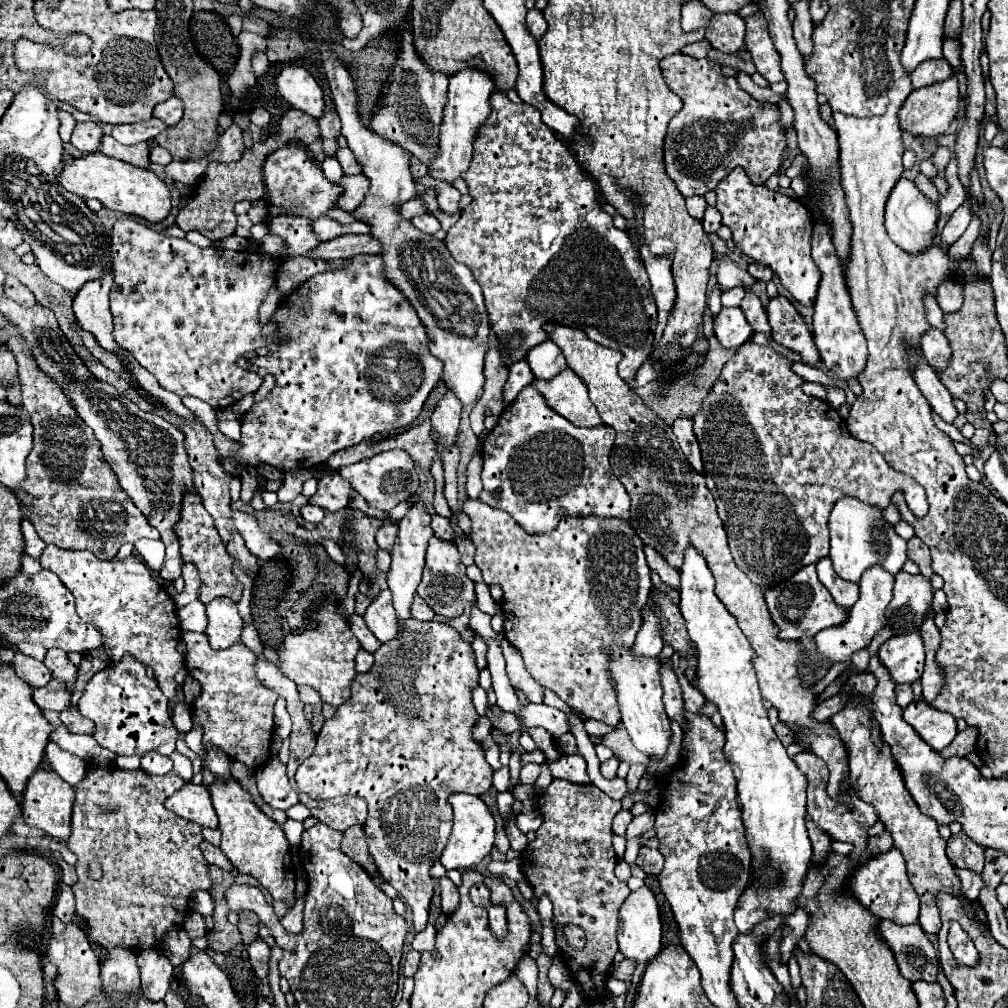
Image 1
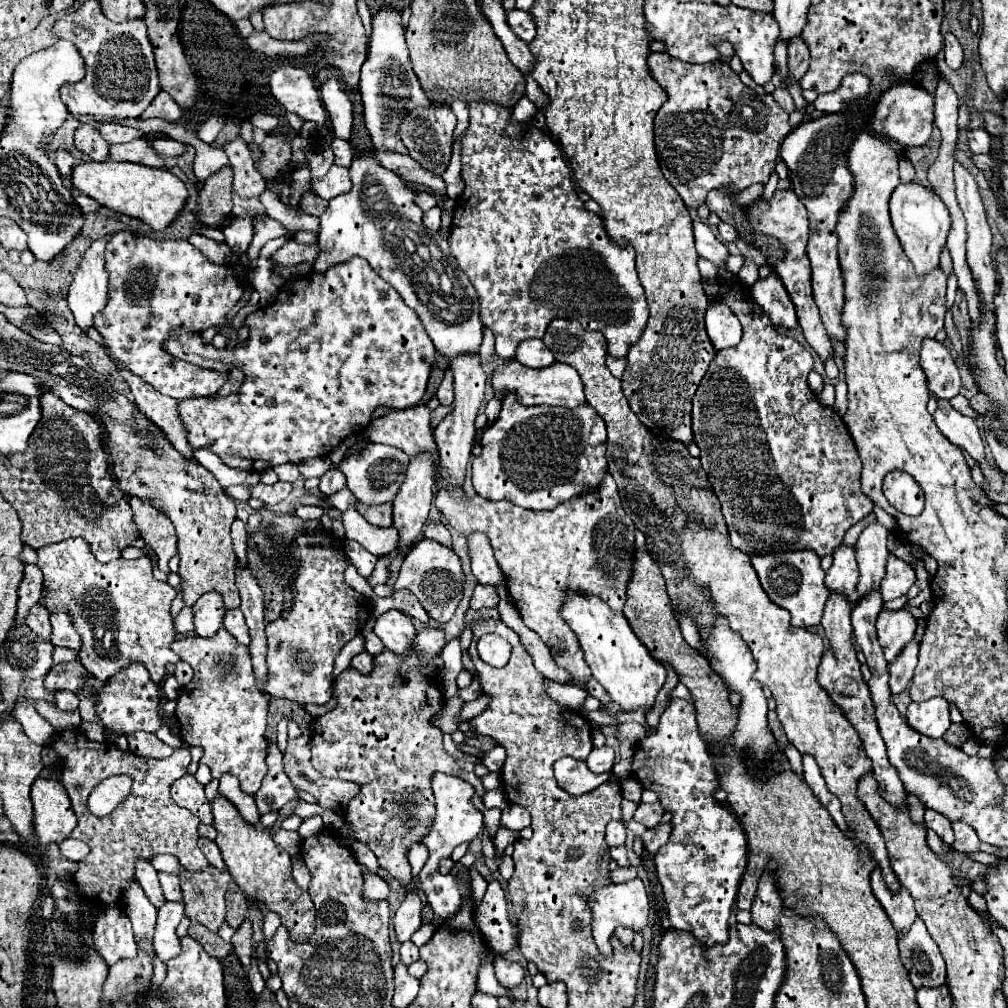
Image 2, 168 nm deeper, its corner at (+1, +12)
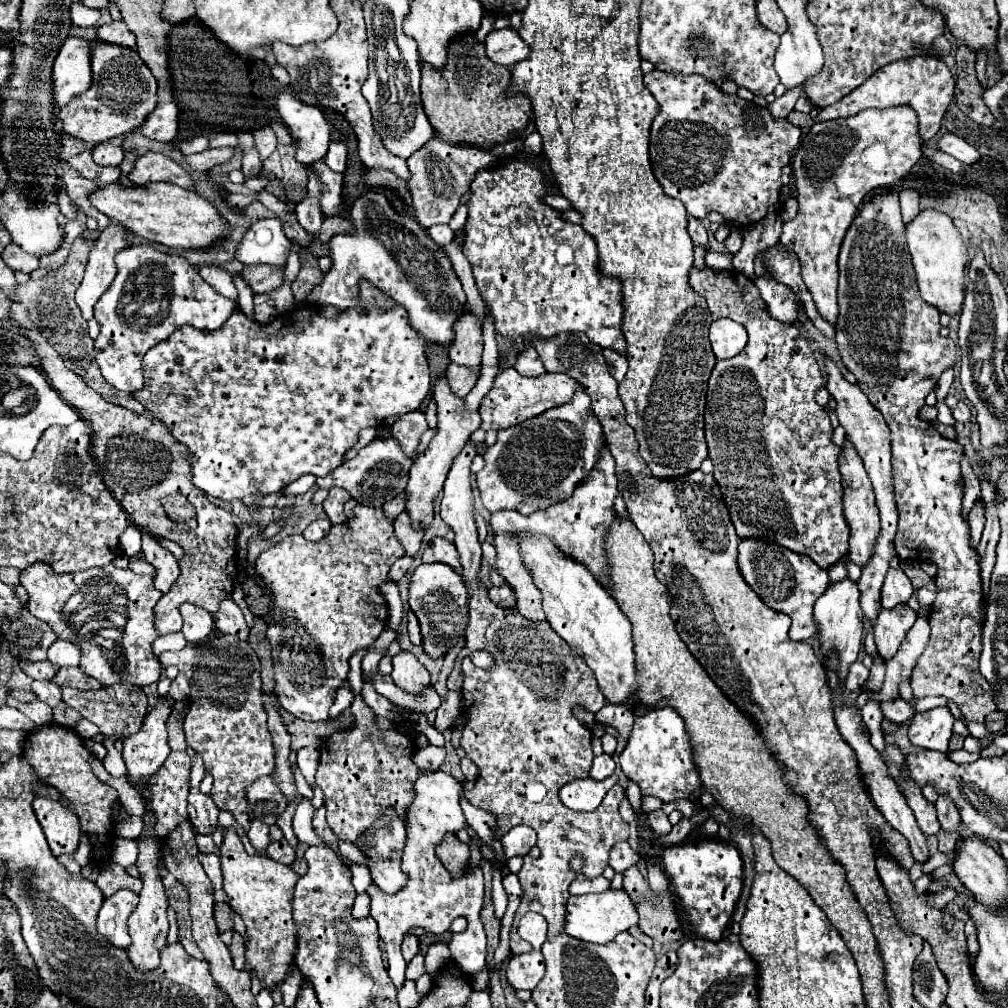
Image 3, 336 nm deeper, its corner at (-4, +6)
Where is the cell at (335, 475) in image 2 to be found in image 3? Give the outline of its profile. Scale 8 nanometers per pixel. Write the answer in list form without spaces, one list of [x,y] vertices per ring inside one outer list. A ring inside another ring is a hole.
[[[332,487],[332,489],[330,489],[330,495],[328,495],[328,499],[326,499],[322,505],[324,505],[324,511],[326,511],[328,519],[332,521],[332,525],[346,521],[344,503],[346,503],[348,499],[350,499],[350,493],[348,493],[346,489],[340,489],[340,487]]]

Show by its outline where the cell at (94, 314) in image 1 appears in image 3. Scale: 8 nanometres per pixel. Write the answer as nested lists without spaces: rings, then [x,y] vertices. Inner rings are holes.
[[[118,223],[108,225],[96,245],[90,251],[84,279],[76,291],[76,303],[82,311],[84,319],[94,317],[94,305],[102,297],[102,293],[110,287],[110,283],[116,277],[116,263],[114,257],[118,251],[130,247],[130,241],[126,237],[126,229]]]

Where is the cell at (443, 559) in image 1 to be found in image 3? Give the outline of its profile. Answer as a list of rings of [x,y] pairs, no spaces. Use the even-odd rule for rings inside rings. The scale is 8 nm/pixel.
[[[418,565],[410,581],[410,609],[418,617],[422,649],[430,659],[444,657],[462,637],[468,625],[468,591],[462,577],[448,565]]]

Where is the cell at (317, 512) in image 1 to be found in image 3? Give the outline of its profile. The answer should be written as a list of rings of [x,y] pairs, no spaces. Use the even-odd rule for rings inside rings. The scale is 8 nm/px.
[[[316,519],[316,521],[312,521],[312,523],[304,529],[302,535],[304,535],[308,541],[320,541],[324,535],[328,535],[330,527],[332,527],[332,523],[330,523],[328,519]]]

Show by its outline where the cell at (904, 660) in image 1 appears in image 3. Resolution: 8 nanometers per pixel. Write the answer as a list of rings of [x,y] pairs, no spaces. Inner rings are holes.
[[[904,603],[896,605],[896,609],[882,609],[874,621],[874,643],[882,659],[892,659],[900,641],[914,625],[916,613]]]

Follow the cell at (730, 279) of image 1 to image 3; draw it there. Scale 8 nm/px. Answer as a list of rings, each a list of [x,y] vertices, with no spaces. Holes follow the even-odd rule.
[[[688,217],[688,233],[696,245],[708,247],[708,229],[704,227],[704,223],[700,219]]]

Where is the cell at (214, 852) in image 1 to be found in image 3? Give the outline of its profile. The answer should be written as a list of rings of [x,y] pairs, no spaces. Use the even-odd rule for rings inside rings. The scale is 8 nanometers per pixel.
[[[210,853],[210,855],[198,855],[198,861],[202,863],[202,869],[204,873],[208,875],[208,879],[212,881],[212,889],[218,891],[222,889],[222,871],[220,871],[220,857],[216,853]]]

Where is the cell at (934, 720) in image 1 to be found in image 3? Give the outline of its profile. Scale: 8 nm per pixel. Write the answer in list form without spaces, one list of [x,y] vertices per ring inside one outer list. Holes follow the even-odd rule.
[[[934,707],[924,713],[916,713],[910,721],[908,739],[912,745],[930,751],[948,751],[948,741],[952,737],[954,717],[948,707]]]

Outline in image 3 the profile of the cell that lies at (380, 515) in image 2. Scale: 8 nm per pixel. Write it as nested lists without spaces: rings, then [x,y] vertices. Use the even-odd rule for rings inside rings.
[[[400,493],[396,499],[388,501],[382,509],[384,509],[386,515],[390,515],[390,517],[398,517],[398,515],[406,509],[406,493]]]

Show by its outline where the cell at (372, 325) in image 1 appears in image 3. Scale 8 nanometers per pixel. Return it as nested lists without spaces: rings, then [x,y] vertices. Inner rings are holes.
[[[368,285],[360,287],[360,299],[364,305],[356,309],[346,309],[340,313],[338,319],[324,319],[314,305],[298,305],[296,309],[282,313],[276,317],[272,323],[256,323],[244,317],[242,311],[234,311],[230,319],[222,325],[222,329],[216,329],[212,333],[204,333],[196,327],[184,325],[168,337],[168,341],[162,341],[160,345],[152,347],[144,359],[142,359],[142,373],[144,373],[144,387],[132,397],[144,405],[146,411],[150,411],[152,419],[158,419],[166,425],[170,435],[188,447],[190,451],[190,467],[192,467],[192,483],[202,489],[206,495],[232,501],[232,499],[244,499],[248,495],[270,495],[278,493],[284,485],[296,481],[302,475],[314,475],[314,477],[326,477],[332,473],[336,467],[344,463],[344,455],[348,449],[352,449],[358,443],[358,433],[364,427],[378,427],[386,417],[390,415],[404,415],[410,411],[416,411],[424,397],[430,391],[430,371],[428,371],[428,361],[426,361],[426,339],[420,337],[406,319],[406,313],[396,305],[388,311],[380,311],[378,307],[372,305],[372,301],[384,301],[376,289],[368,289]]]

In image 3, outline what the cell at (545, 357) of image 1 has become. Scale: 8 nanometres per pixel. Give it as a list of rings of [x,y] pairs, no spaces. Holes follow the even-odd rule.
[[[530,347],[526,351],[522,351],[514,363],[514,369],[520,373],[520,375],[528,375],[528,377],[536,377],[536,375],[542,375],[546,373],[538,353]]]

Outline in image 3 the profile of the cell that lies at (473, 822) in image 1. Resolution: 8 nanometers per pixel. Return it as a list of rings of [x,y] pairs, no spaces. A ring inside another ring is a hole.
[[[442,771],[418,775],[418,779],[414,781],[416,797],[406,811],[406,847],[402,855],[402,871],[408,875],[408,883],[394,895],[380,891],[376,885],[370,885],[366,889],[370,897],[370,915],[376,919],[380,939],[386,943],[388,973],[396,989],[402,987],[406,971],[406,961],[400,953],[404,935],[416,927],[440,935],[448,931],[450,923],[456,917],[466,917],[468,929],[452,935],[448,943],[451,960],[460,965],[460,969],[468,975],[474,975],[486,967],[486,935],[480,923],[480,909],[484,897],[482,879],[452,879],[452,875],[434,855],[434,847],[444,839],[444,835],[462,829],[466,823],[460,809],[460,789],[462,785]]]

